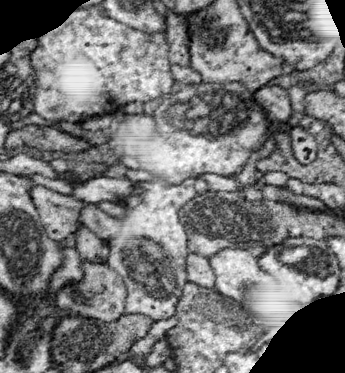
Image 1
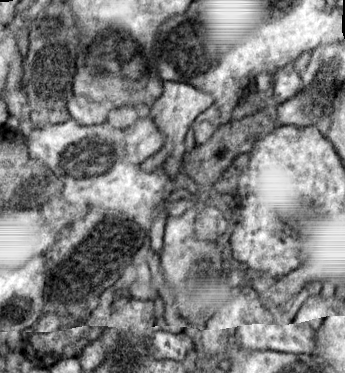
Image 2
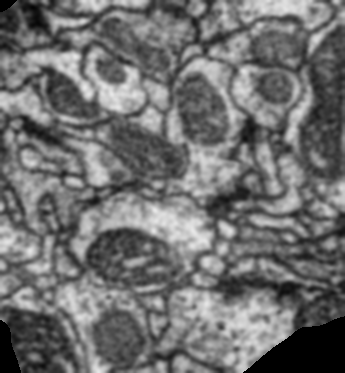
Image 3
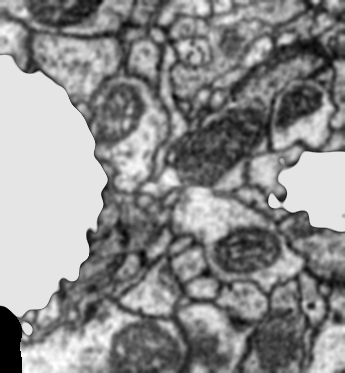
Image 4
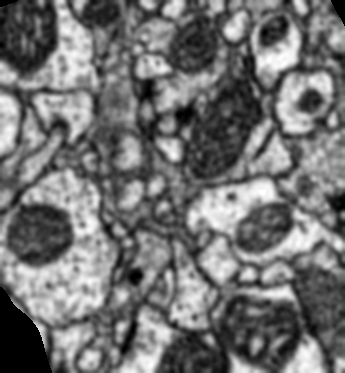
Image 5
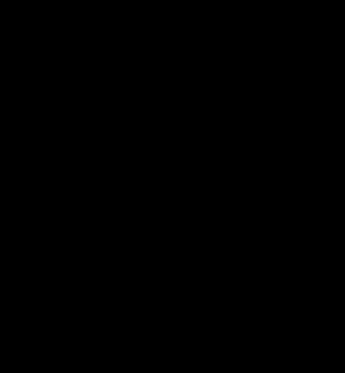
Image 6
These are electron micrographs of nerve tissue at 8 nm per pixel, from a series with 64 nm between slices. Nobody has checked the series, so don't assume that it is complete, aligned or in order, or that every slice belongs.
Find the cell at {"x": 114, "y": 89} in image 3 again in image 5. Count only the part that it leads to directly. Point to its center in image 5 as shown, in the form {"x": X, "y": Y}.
{"x": 302, "y": 98}

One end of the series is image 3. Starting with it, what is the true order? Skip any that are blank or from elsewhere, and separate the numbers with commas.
3, 1, 4, 2, 5

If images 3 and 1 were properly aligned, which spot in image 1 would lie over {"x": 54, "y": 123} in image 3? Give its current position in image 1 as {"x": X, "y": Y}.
{"x": 312, "y": 231}

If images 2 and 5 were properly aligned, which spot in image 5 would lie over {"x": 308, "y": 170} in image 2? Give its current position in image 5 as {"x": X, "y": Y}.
{"x": 47, "y": 285}

